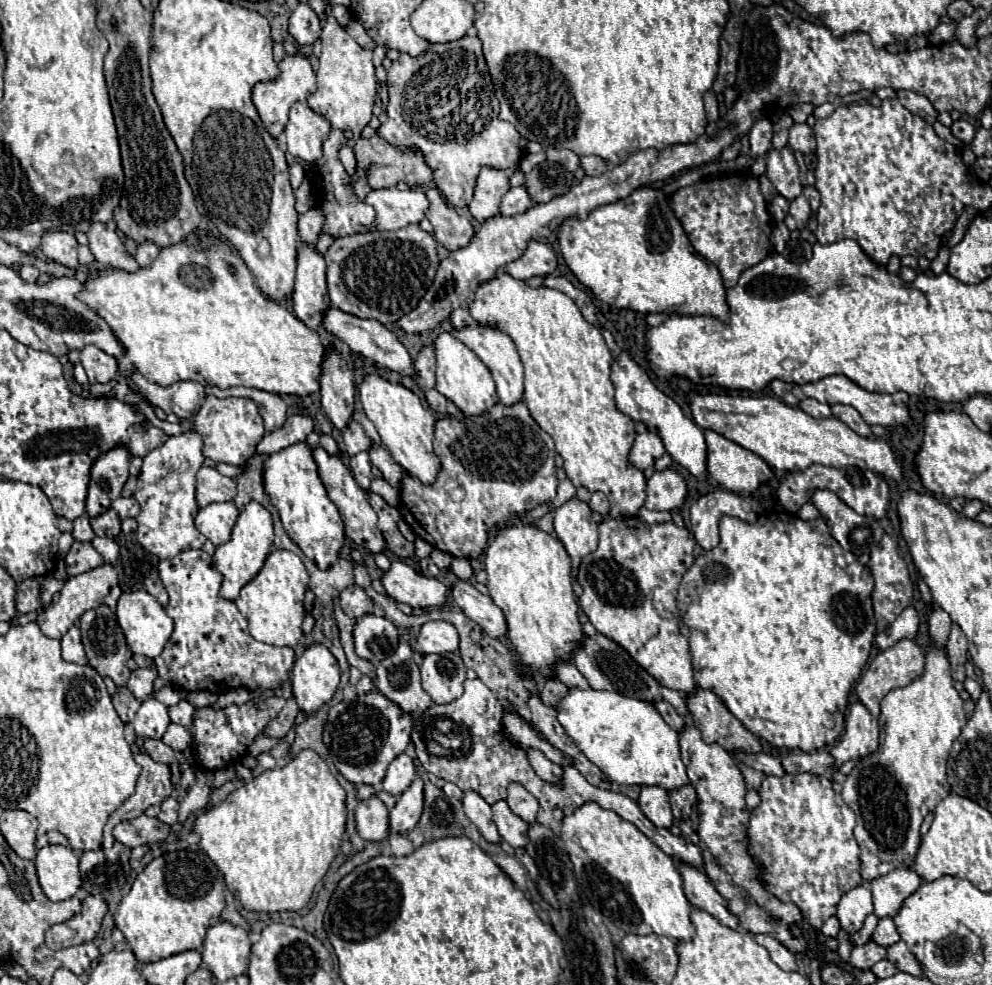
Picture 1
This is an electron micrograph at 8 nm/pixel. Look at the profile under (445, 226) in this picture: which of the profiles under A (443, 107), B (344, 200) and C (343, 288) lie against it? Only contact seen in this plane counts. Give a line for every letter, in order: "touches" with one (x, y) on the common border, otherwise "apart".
A: touches (445, 198)
B: apart
C: touches (434, 237)

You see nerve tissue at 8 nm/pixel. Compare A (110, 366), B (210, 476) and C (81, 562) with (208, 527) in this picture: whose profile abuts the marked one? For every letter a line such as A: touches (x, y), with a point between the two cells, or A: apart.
A: apart
B: touches (216, 501)
C: apart

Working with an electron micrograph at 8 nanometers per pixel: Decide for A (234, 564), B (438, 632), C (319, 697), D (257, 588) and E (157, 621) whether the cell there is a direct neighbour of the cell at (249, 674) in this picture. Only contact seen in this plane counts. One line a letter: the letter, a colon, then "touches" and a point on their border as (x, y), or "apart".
A: touches (221, 581)
B: apart
C: touches (292, 666)
D: touches (255, 638)
E: touches (170, 635)

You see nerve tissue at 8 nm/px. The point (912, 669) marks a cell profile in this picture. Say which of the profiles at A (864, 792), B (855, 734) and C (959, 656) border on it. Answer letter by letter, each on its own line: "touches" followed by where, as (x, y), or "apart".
A: touches (902, 686)
B: touches (866, 707)
C: apart

